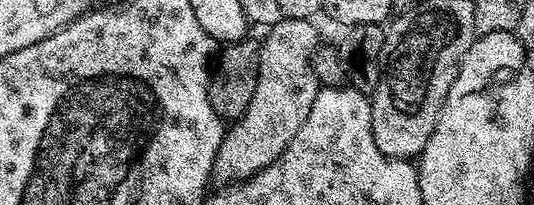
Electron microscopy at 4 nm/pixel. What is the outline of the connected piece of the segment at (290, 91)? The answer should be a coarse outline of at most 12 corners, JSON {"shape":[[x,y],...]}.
{"shape":[[308,18],[265,31],[252,104],[222,135],[215,183],[268,168],[320,85]]}

